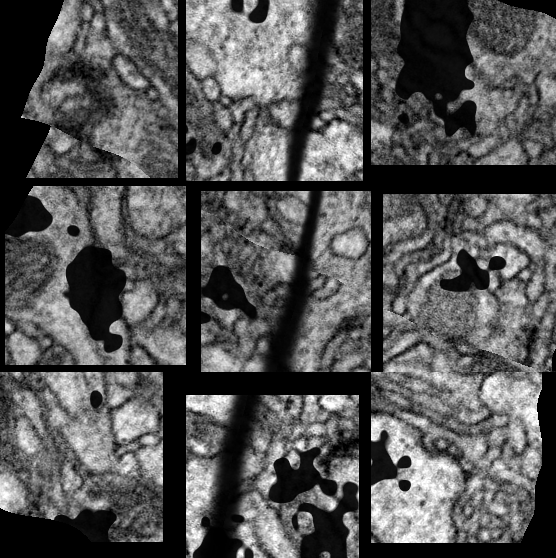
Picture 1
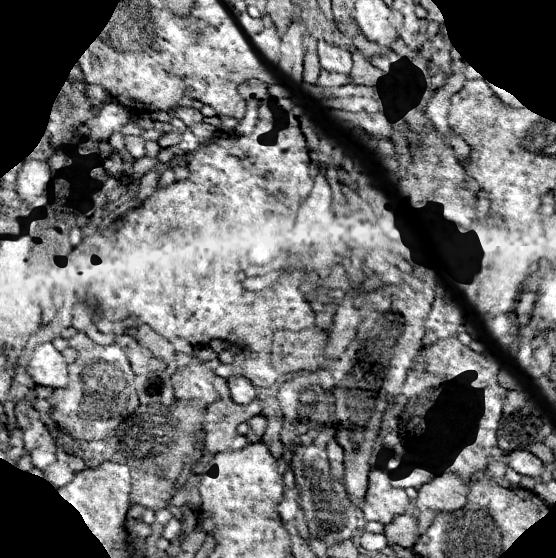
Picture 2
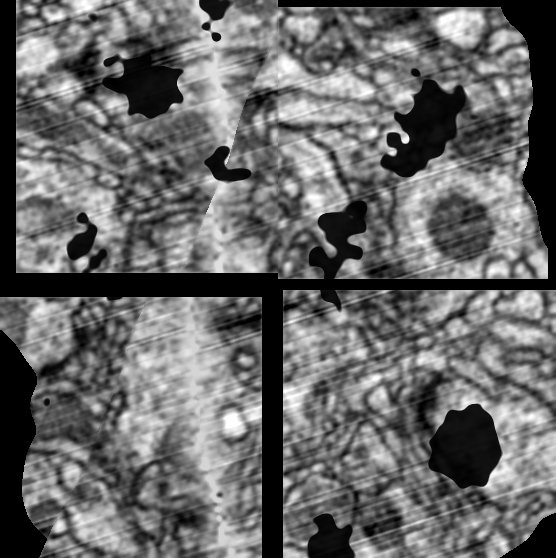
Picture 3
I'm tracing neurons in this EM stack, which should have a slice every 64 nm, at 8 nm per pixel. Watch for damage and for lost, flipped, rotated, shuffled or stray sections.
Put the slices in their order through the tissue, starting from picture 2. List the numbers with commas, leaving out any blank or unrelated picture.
2, 1, 3

